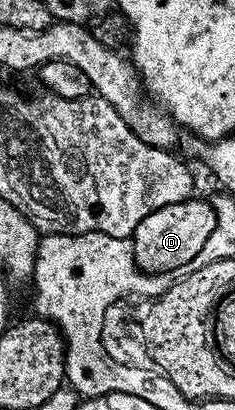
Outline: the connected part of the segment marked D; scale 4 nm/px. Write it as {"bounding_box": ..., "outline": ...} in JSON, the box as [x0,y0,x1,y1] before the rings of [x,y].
{"bounding_box":[131,198,218,274],"outline":[[[190,198],[183,202],[163,206],[151,214],[147,214],[147,218],[143,218],[143,222],[139,222],[139,226],[135,226],[131,243],[133,257],[141,271],[150,274],[159,272],[177,274],[188,269],[194,263],[192,260],[204,253],[207,238],[211,238],[211,230],[215,230],[217,225],[218,209],[212,208],[205,200],[197,199]]]}

